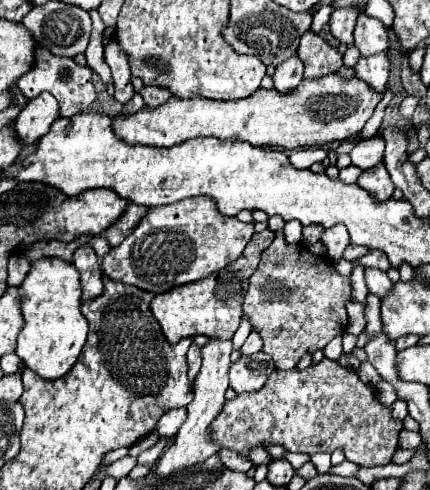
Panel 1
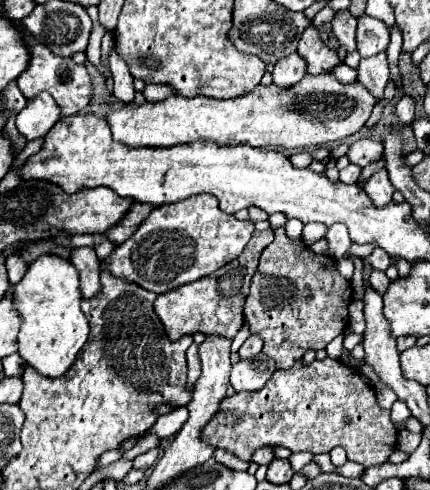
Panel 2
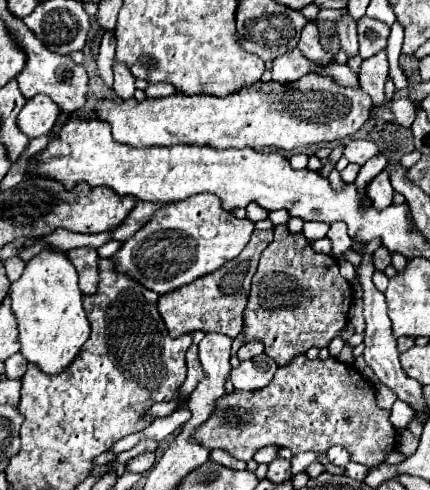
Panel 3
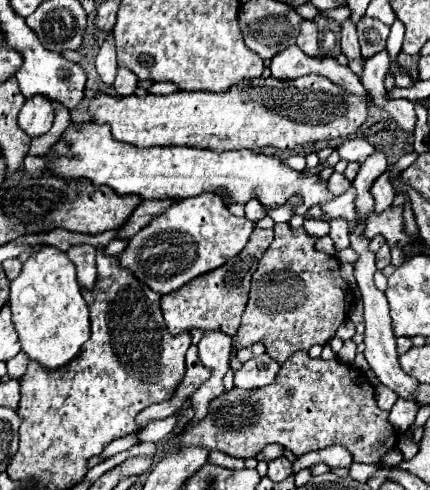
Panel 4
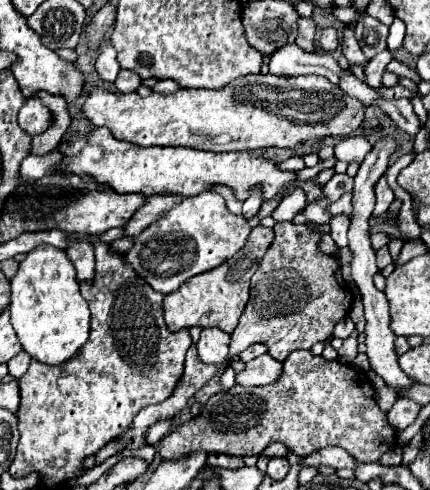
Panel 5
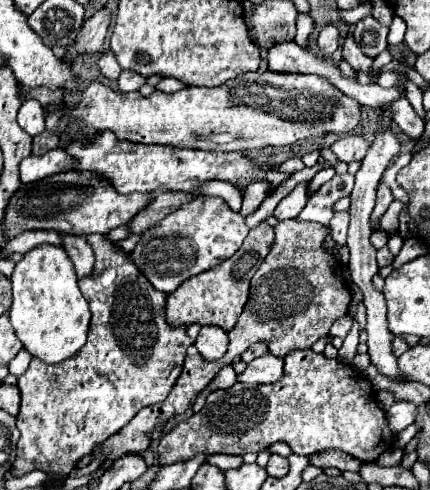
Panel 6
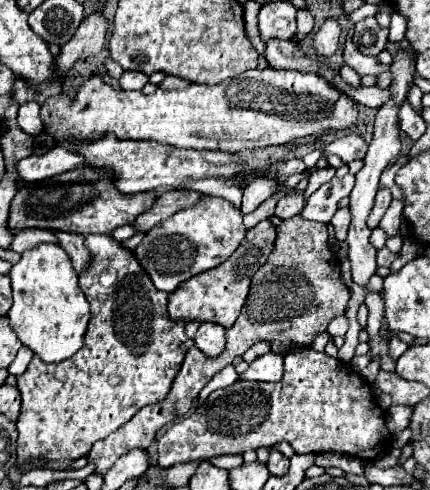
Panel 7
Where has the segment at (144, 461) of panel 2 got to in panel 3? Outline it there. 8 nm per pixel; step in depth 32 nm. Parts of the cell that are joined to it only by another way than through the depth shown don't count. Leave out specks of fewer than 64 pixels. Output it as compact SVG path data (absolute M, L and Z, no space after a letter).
M142 454L142 456L136 456L136 458L132 458L132 460L126 462L126 472L144 474L144 472L148 472L152 466L154 466L154 454Z

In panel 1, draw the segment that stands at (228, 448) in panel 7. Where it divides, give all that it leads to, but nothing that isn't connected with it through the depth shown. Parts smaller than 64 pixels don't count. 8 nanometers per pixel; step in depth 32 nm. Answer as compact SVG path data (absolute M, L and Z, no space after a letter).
M324 358L322 362L312 364L312 366L304 368L304 370L298 370L298 368L292 368L292 370L276 370L276 372L272 372L272 376L266 380L266 384L264 384L262 390L258 390L258 392L242 392L242 394L236 394L232 400L226 400L222 412L220 412L220 414L214 418L214 422L210 424L210 426L212 426L212 428L210 428L210 434L212 434L212 442L214 442L214 444L218 444L220 448L234 450L236 454L240 454L240 456L244 456L244 458L248 458L248 454L250 454L250 450L252 450L254 446L262 446L262 444L280 444L280 446L284 446L288 452L306 452L306 454L332 452L332 450L336 450L336 448L342 448L342 450L346 452L346 460L350 460L350 462L354 462L354 464L360 464L360 466L384 466L384 464L388 464L388 462L392 460L392 454L394 454L394 450L398 448L398 432L402 430L402 424L400 424L398 420L392 420L392 414L390 414L390 412L392 412L390 408L386 408L386 406L382 406L382 404L378 402L374 388L372 388L372 386L366 386L366 384L358 378L358 372L356 372L356 370L344 368L344 366L340 366L336 360Z

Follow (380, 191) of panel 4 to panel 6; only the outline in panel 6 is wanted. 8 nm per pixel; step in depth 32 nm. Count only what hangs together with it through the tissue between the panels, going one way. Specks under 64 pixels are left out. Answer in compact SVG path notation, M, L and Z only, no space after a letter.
M380 184L380 186L378 186L378 194L376 194L376 206L374 206L372 216L370 216L370 226L378 226L382 214L388 210L388 206L390 206L392 200L394 200L394 198L392 198L390 188L384 186L384 184Z

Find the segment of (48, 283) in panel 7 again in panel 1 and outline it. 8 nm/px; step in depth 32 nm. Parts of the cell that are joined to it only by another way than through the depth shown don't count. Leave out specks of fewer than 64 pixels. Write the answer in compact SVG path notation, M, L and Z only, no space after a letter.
M40 258L32 264L24 282L18 286L18 292L24 326L18 334L16 354L38 376L56 380L74 366L88 336L88 322L80 312L82 292L78 272L70 262L60 258Z

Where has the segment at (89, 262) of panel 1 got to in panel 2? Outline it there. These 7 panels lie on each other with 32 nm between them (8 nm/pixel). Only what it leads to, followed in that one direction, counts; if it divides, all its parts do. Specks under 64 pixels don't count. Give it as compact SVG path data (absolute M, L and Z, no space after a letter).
M74 248L70 252L70 262L80 274L80 290L84 298L92 298L100 290L100 262L94 248Z

